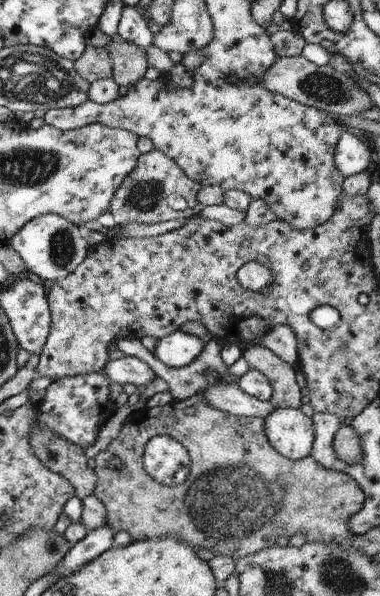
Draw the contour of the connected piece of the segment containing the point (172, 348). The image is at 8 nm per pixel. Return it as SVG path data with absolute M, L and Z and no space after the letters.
M181 330L160 338L153 354L169 367L184 367L203 352L206 343L196 335Z

